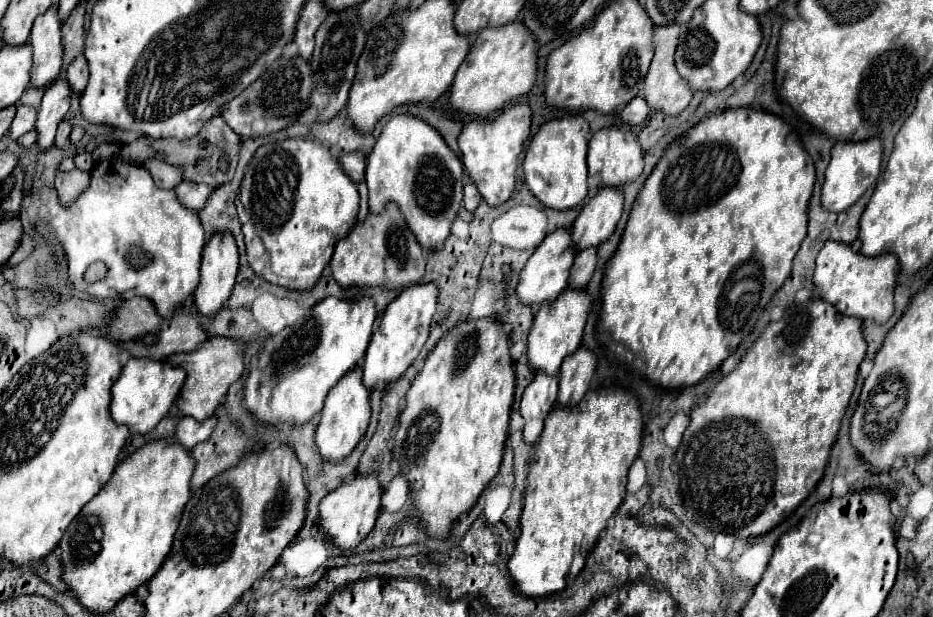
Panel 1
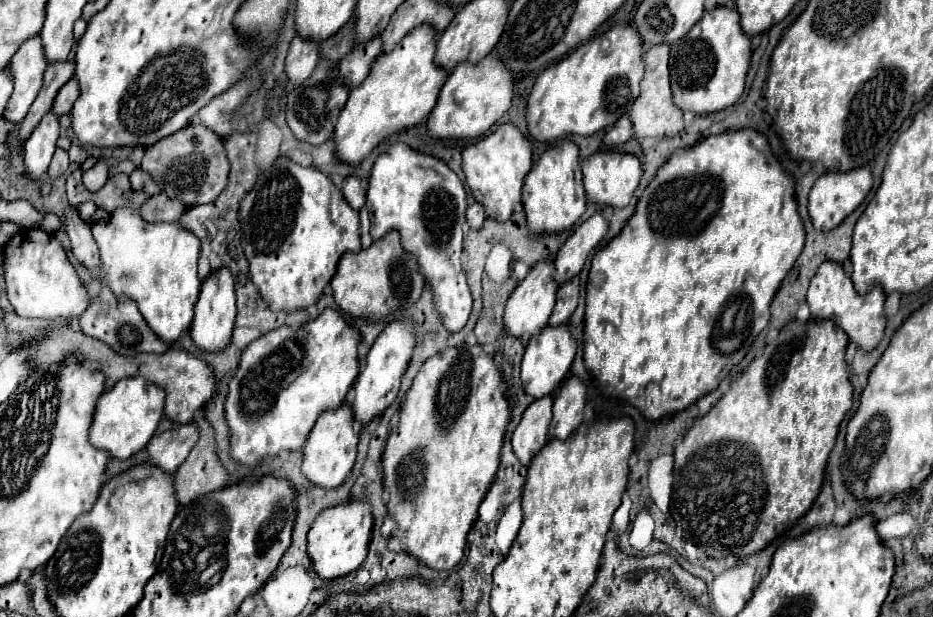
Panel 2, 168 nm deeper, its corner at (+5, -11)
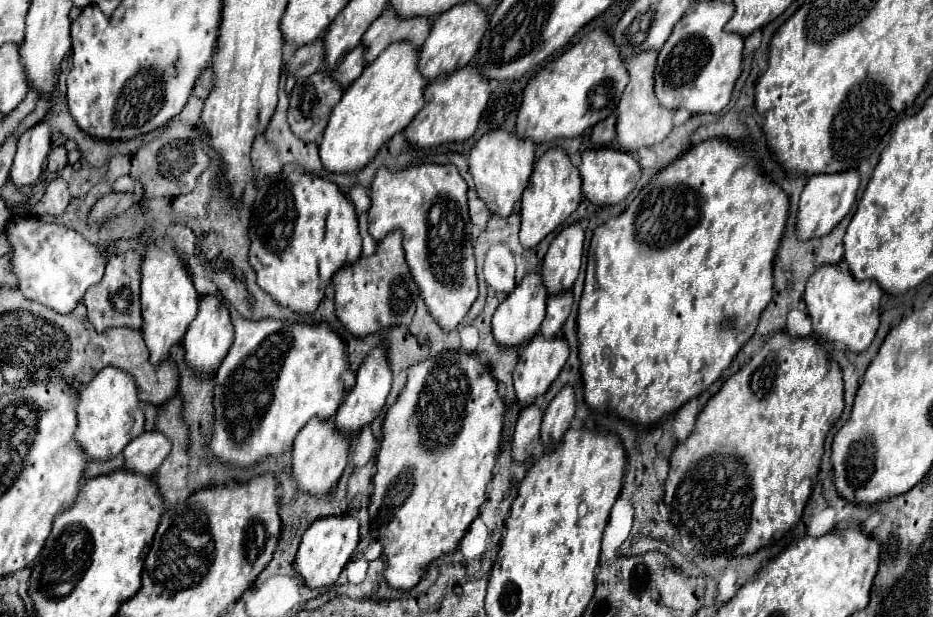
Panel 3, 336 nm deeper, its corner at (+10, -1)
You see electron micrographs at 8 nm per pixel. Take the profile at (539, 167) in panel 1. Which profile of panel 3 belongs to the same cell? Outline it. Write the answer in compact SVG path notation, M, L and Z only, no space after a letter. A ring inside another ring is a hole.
M561 148L547 150L533 168L529 184L521 196L521 244L525 248L537 246L547 234L563 224L581 202L581 178L579 170L571 164L569 156Z

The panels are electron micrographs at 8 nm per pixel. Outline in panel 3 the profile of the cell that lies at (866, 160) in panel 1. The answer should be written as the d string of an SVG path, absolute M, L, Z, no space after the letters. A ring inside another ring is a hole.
M837 172L837 176L811 176L801 192L799 214L797 214L797 234L801 240L819 238L829 234L851 210L857 190L859 190L859 172Z

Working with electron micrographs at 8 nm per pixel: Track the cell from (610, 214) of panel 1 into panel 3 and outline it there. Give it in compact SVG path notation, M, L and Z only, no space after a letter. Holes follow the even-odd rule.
M575 222L565 226L551 242L543 260L543 280L549 294L565 292L573 286L581 268L583 240L585 228Z

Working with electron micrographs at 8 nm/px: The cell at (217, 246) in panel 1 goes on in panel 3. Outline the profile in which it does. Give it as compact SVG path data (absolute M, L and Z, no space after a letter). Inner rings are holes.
M209 294L201 296L197 318L189 324L185 338L183 338L185 360L191 364L191 368L201 370L201 374L215 372L219 368L223 356L227 354L231 342L233 342L233 324L231 324L231 316L229 316L227 306L217 296L209 296Z

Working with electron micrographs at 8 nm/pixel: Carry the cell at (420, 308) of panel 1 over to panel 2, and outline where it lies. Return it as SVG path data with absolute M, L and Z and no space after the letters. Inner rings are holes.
M394 320L384 328L384 332L374 342L372 350L366 358L366 368L358 374L354 382L354 400L352 400L352 412L354 418L360 424L368 424L376 416L380 416L398 396L400 390L400 378L408 366L408 360L414 350L414 324L412 322L400 322Z

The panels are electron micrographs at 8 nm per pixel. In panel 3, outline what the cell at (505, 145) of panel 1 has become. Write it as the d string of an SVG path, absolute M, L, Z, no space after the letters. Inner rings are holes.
M491 130L479 138L479 142L469 150L469 174L473 176L477 196L487 204L493 214L509 216L515 202L521 198L529 176L533 172L533 142L517 140L517 136L505 130Z

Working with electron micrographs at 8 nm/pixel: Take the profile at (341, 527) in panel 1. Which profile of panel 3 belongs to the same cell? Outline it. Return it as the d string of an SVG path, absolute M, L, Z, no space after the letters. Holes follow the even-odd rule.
M347 512L337 514L337 516L327 516L327 518L317 518L307 530L305 536L301 538L301 546L297 552L295 568L299 576L305 580L309 588L321 588L333 584L345 564L351 560L355 548L359 544L359 522L349 516Z

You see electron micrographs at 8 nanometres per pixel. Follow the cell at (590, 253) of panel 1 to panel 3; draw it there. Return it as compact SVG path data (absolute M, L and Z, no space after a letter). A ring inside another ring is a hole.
M571 290L549 296L547 314L545 314L545 320L541 324L541 334L545 338L553 338L553 336L561 334L561 328L563 328L567 316L569 316L569 312L571 312L571 304L573 304Z

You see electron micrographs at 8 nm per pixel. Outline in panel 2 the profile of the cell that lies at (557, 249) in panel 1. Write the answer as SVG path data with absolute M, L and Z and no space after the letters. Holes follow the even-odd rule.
M552 260L538 262L528 272L528 276L516 286L516 290L510 294L510 298L506 302L506 312L504 312L504 330L516 340L532 338L532 336L540 334L542 328L548 324L548 318L554 310L556 290L558 290L558 284L554 282L554 264L552 264Z

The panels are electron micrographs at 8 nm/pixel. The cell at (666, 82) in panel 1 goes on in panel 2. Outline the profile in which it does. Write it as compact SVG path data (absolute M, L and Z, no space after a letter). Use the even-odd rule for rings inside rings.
M652 46L644 54L644 78L640 84L640 96L632 104L630 120L634 130L634 140L642 142L644 138L674 138L682 130L682 110L672 102L670 92L670 74L668 74L668 46Z

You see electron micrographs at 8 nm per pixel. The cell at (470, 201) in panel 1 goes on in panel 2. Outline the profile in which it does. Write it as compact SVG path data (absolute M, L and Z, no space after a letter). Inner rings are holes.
M474 202L467 208L466 221L471 229L480 230L480 228L482 228L485 219L486 215L483 206L480 203ZM480 214L482 214L482 218L480 218Z

